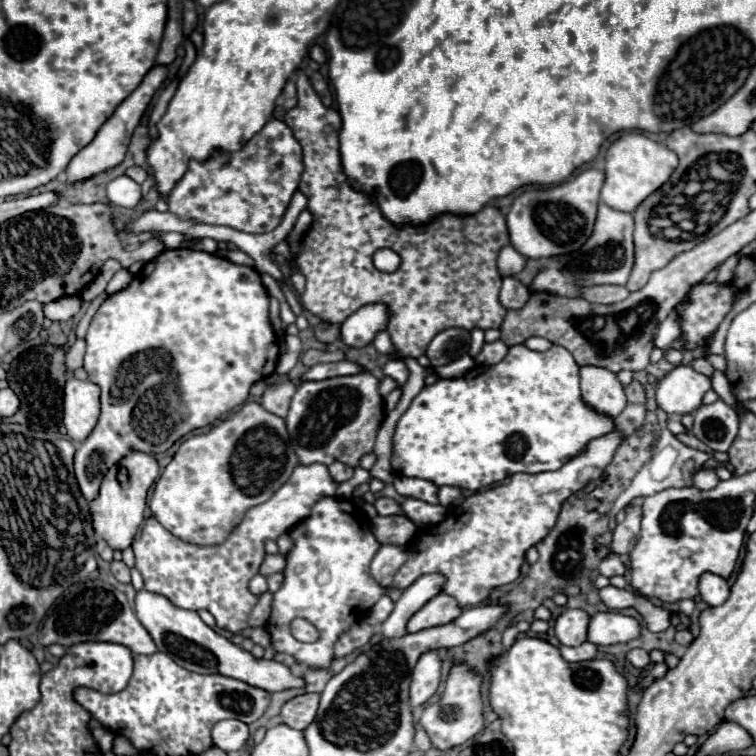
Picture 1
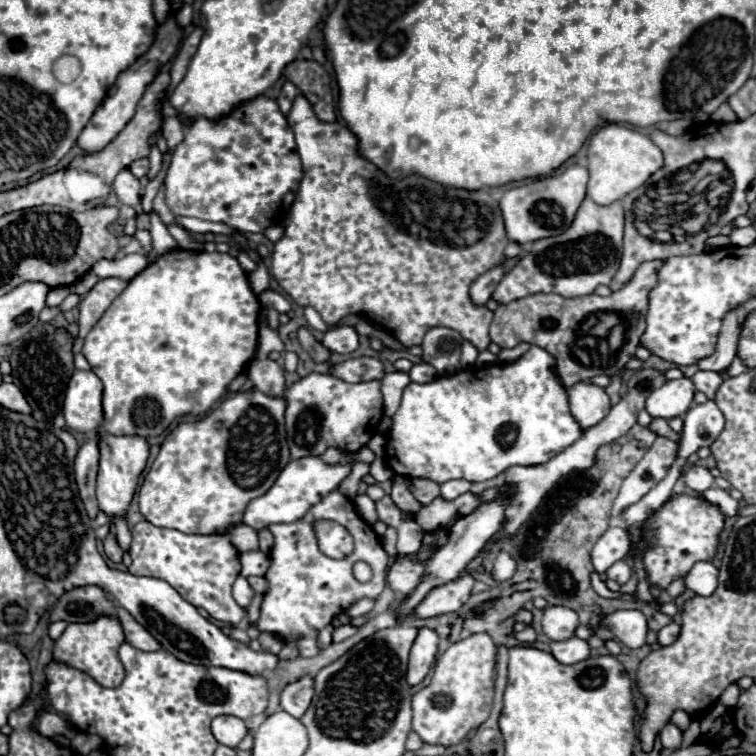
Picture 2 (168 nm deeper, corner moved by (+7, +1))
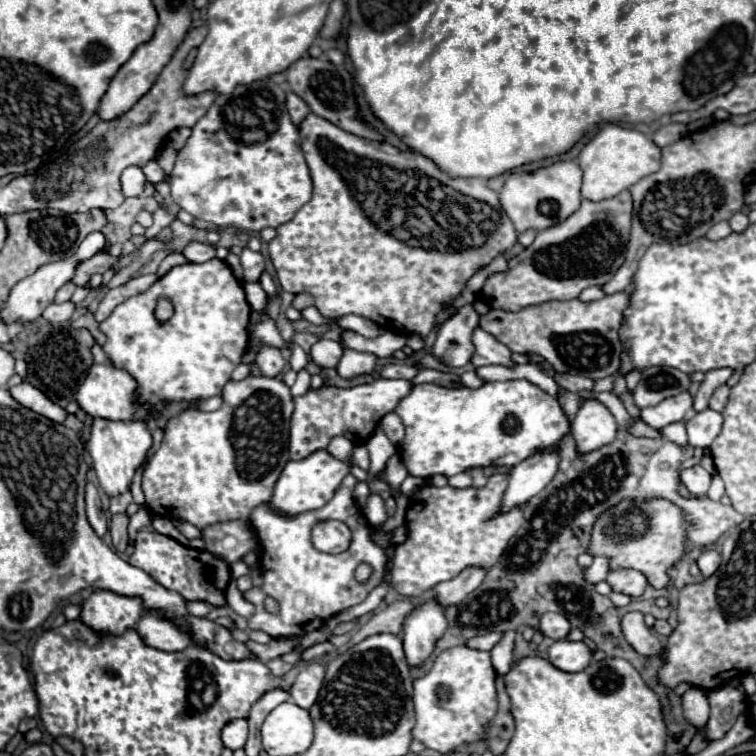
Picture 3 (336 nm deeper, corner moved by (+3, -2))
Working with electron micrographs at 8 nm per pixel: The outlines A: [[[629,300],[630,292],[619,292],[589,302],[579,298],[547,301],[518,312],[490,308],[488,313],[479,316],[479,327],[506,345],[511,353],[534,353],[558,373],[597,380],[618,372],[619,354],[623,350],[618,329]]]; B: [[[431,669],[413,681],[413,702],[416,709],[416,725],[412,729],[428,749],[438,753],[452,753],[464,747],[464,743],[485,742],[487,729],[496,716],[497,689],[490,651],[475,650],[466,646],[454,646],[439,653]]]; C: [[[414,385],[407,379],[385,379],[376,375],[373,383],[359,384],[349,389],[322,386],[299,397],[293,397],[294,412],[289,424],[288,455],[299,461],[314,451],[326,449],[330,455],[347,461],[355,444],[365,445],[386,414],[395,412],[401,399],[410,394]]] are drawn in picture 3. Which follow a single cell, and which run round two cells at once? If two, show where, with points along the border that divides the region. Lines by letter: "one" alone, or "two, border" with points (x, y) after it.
A: one
B: one
C: two, border (355, 443), (349, 438), (338, 434), (327, 443), (326, 448)

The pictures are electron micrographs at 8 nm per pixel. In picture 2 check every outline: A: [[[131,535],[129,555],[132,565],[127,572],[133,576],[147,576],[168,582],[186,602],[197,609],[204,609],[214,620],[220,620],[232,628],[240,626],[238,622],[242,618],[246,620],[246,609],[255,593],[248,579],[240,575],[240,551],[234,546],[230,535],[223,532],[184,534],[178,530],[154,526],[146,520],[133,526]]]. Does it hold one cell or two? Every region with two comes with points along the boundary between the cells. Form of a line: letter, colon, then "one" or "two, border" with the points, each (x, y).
A: two, border (240, 575), (233, 582), (231, 594), (245, 609)

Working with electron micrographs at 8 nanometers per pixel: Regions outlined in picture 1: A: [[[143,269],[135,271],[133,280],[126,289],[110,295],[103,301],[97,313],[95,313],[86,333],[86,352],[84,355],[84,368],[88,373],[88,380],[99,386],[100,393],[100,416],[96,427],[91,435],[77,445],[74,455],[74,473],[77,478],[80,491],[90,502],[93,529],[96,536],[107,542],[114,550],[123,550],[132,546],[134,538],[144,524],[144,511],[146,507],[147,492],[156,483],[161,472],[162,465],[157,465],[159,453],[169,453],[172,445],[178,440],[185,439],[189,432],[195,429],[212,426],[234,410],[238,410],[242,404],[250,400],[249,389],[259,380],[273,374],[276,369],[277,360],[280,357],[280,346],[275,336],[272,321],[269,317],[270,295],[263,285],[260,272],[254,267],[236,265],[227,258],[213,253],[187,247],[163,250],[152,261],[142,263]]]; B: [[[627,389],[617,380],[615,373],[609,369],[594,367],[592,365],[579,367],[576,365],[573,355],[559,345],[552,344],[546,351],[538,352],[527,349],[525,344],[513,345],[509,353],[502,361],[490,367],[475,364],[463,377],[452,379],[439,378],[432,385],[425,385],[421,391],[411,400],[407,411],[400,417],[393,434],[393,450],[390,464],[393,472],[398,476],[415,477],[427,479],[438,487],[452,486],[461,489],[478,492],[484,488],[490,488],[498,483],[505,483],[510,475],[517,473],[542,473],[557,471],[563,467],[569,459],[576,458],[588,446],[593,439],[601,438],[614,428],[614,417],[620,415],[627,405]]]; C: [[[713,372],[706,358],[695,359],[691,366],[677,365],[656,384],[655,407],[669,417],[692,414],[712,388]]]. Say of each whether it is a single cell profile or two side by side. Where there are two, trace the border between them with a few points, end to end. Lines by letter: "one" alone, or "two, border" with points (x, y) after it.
A: two, border (158, 457), (143, 450), (132, 449), (106, 471), (97, 495), (89, 501)
B: two, border (580, 367), (580, 398), (597, 412), (607, 414), (613, 418)
C: two, border (689, 366), (700, 372), (710, 379)

